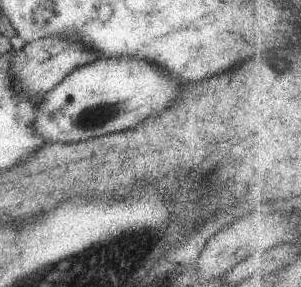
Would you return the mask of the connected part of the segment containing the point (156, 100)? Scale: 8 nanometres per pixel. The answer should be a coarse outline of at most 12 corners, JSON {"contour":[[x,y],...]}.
{"contour":[[97,58],[38,101],[39,138],[135,128],[185,83],[136,58]]}

